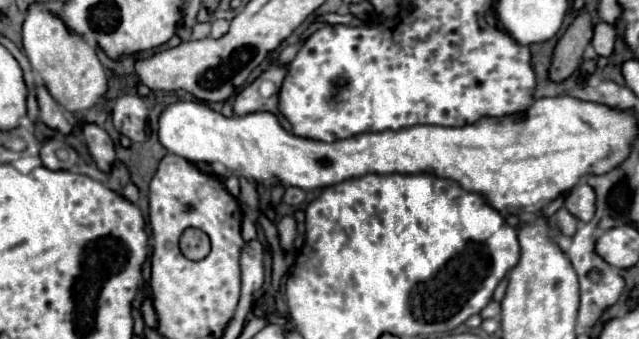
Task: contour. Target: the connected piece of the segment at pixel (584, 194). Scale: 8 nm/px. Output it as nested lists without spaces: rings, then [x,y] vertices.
[[[581,183],[577,187],[573,187],[567,193],[565,199],[565,207],[571,215],[575,215],[581,221],[591,221],[595,215],[595,189],[587,183]]]

